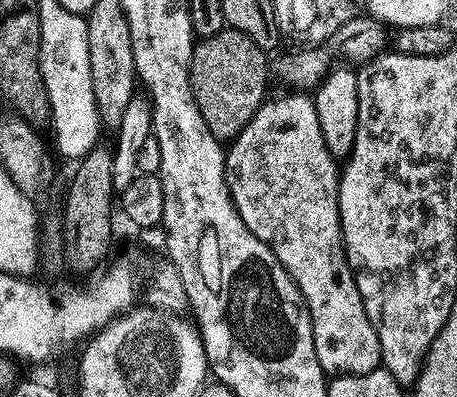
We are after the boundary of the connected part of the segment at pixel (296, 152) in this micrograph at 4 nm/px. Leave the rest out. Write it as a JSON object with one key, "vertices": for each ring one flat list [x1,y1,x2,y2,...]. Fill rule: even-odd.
{"vertices":[[294,92,298,93,276,97,273,101,272,98,265,100,255,119,231,142,224,159,229,194,238,215,256,229,256,235,266,239,272,252,284,257,285,265,296,273,296,281,304,285,304,302,312,305,310,316,316,317,316,349,320,349,320,361,324,361,328,369,337,369,342,377,366,375,381,368,380,344,373,318,362,303,356,276,344,250,344,233,340,230,338,161,326,147,326,139,322,139,315,100,311,96,303,97,300,94,303,92]]}

